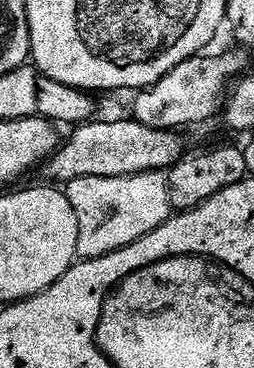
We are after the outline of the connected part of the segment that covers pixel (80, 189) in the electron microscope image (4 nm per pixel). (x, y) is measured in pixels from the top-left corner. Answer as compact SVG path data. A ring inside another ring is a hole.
M143 171L126 177L82 177L66 184L66 194L78 217L76 253L81 260L106 257L118 249L126 249L126 245L134 245L134 241L158 229L158 225L171 219L174 214L174 209L170 205L168 176L163 171Z

